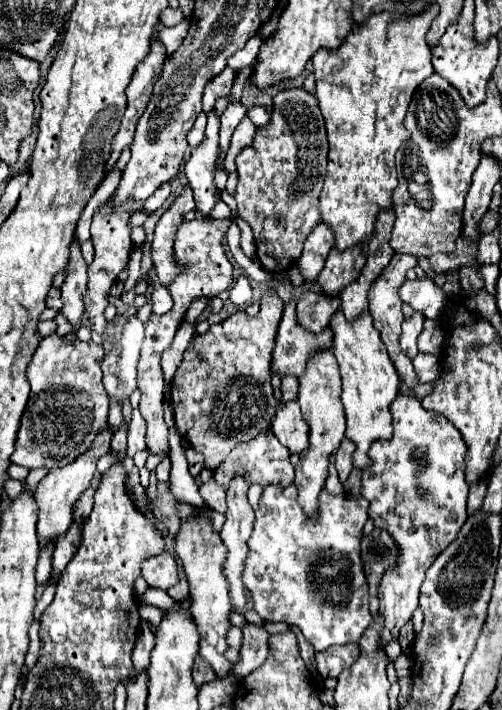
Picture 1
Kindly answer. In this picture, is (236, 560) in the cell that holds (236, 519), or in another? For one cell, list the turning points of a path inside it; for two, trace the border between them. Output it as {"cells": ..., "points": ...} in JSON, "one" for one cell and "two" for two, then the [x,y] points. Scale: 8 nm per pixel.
{"cells":"one","points":[[235,540]]}

